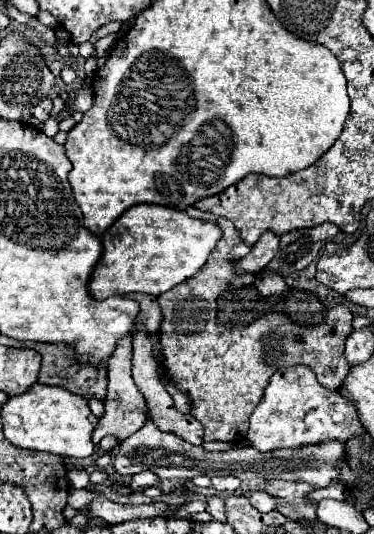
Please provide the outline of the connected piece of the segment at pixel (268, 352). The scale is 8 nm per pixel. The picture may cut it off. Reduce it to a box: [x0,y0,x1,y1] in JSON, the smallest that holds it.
[157,205,353,443]

